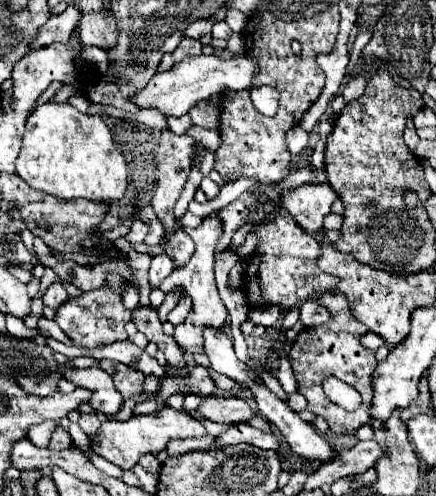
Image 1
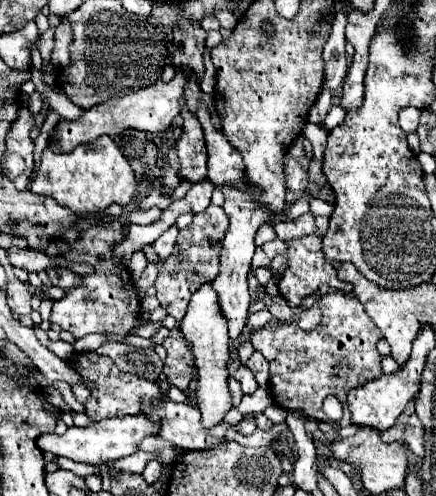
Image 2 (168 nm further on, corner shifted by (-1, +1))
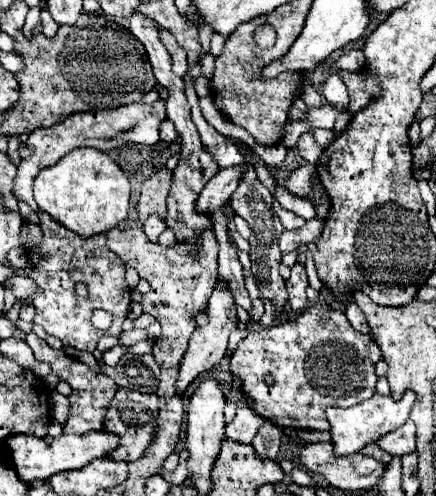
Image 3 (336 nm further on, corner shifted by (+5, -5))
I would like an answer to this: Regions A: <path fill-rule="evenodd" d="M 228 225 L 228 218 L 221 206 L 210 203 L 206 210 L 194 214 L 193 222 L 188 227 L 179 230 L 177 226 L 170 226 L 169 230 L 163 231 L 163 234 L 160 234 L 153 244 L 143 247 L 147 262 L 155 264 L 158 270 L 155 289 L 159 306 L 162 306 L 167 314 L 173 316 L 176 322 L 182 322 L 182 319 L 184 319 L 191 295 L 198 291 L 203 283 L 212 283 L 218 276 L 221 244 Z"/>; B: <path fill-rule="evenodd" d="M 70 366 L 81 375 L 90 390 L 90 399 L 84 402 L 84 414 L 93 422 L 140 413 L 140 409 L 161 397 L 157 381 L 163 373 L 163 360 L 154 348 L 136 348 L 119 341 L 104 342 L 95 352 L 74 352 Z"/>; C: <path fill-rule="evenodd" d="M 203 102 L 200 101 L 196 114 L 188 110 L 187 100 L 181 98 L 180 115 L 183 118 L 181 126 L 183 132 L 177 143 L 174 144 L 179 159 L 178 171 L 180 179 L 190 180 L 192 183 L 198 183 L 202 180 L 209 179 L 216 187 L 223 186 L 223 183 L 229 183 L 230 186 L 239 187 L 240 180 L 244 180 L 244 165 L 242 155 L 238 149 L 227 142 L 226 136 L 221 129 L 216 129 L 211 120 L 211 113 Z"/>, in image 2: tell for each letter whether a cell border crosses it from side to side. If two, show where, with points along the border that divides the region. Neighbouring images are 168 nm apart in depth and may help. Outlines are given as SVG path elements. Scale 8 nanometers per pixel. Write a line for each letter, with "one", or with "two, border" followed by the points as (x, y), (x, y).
A: two, border (179, 230), (175, 245), (164, 260), (161, 260), (154, 252), (151, 244)
B: two, border (95, 352), (105, 355), (121, 371), (156, 383)
C: two, border (194, 115), (197, 117), (203, 132), (207, 156), (207, 178)

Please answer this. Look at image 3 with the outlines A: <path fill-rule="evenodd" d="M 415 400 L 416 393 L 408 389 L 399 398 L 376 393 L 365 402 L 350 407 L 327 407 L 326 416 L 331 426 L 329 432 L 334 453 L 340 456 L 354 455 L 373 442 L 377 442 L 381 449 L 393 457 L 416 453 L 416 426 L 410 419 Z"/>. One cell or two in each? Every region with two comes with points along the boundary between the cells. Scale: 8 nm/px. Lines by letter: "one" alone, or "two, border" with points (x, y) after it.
A: two, border (409, 419), (392, 430), (376, 441)

